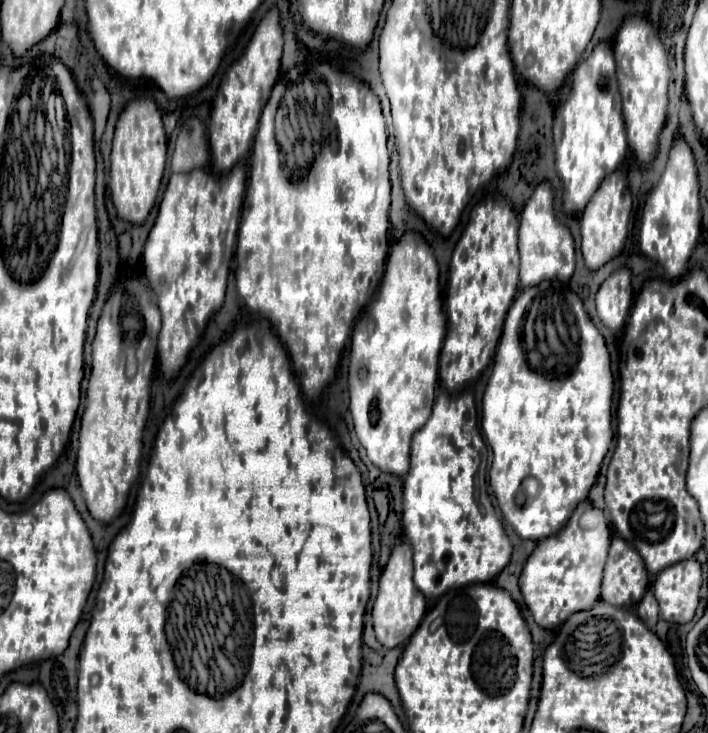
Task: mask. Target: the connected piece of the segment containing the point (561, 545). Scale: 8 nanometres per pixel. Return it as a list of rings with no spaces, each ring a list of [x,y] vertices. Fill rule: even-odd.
[[[584,500],[574,508],[570,520],[560,532],[538,542],[522,570],[520,590],[540,626],[554,630],[570,614],[592,608],[592,604],[600,598],[600,582],[610,538],[610,526],[602,510]]]

